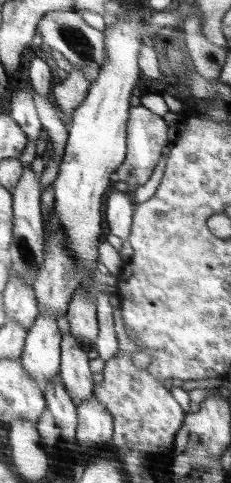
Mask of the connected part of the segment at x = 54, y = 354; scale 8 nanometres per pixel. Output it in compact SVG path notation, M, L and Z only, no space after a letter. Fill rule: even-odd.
M39 315L30 329L25 353L21 360L33 378L47 391L49 380L61 374L64 335L58 315Z

